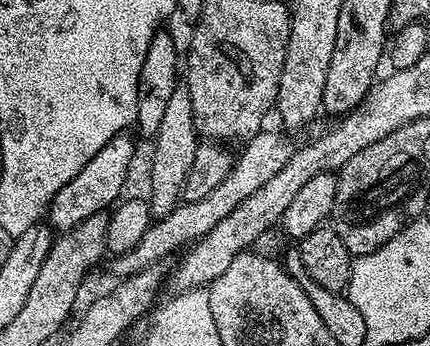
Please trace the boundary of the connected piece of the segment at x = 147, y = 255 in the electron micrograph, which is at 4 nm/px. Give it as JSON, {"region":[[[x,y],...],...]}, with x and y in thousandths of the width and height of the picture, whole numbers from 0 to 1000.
{"region":[[[614,373],[600,379],[586,402],[572,405],[563,416],[565,439],[553,439],[549,465],[537,483],[533,512],[523,512],[523,523],[514,523],[514,535],[505,535],[495,558],[467,569],[467,581],[419,584],[416,595],[405,598],[395,616],[363,630],[342,659],[337,685],[319,697],[319,708],[309,708],[300,731],[279,737],[265,751],[267,763],[258,772],[260,789],[272,795],[270,801],[293,801],[358,760],[386,751],[393,743],[388,737],[412,723],[414,714],[433,717],[456,702],[467,685],[477,685],[477,673],[486,673],[486,662],[495,662],[495,650],[505,650],[505,639],[533,627],[533,616],[542,616],[542,604],[551,604],[551,592],[560,592],[570,569],[598,558],[598,546],[607,546],[607,535],[616,535],[616,523],[633,517],[635,500],[649,497],[653,477],[672,465],[681,439],[681,416],[677,419],[665,402],[670,393],[656,376],[649,379]]]}

